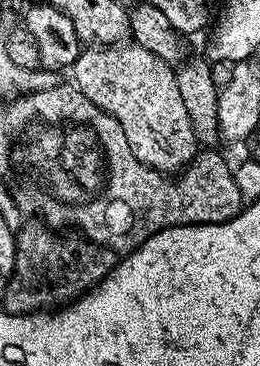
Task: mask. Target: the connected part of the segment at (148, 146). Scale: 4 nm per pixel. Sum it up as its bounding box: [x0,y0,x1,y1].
[73,43,200,175]

